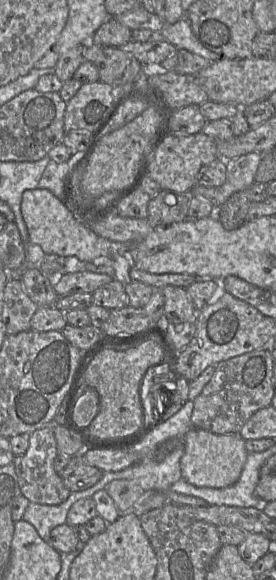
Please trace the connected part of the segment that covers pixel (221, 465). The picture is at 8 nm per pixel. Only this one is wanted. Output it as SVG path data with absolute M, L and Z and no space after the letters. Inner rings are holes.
M192 428L184 437L184 455L180 459L182 478L196 487L226 488L240 478L248 454L245 440L239 434L216 435Z

